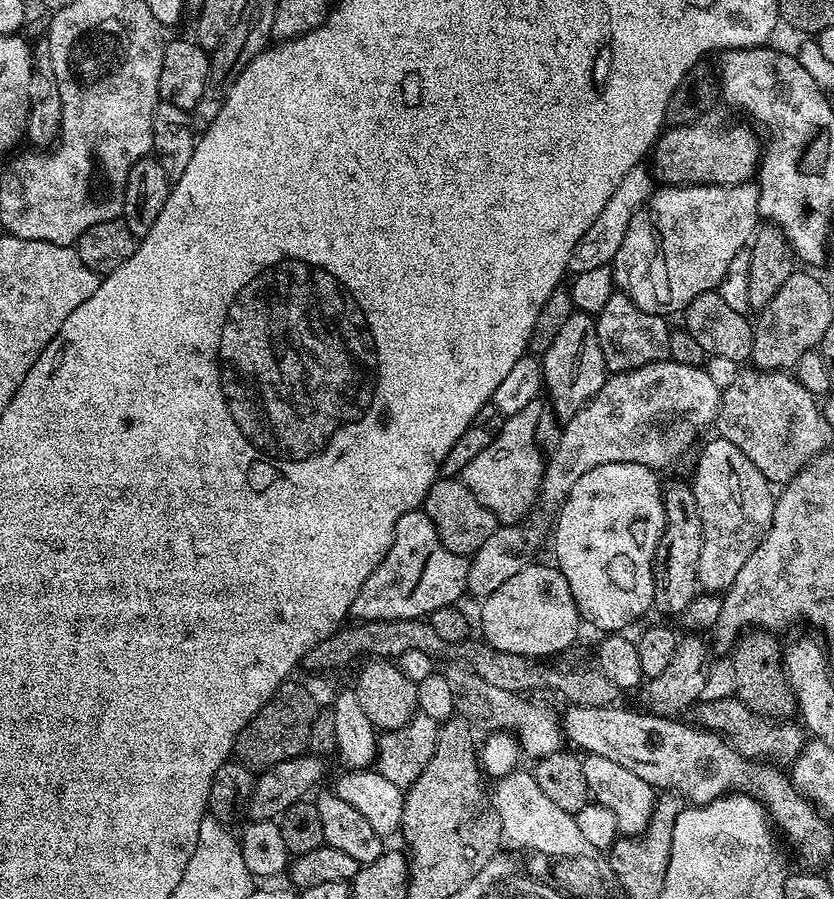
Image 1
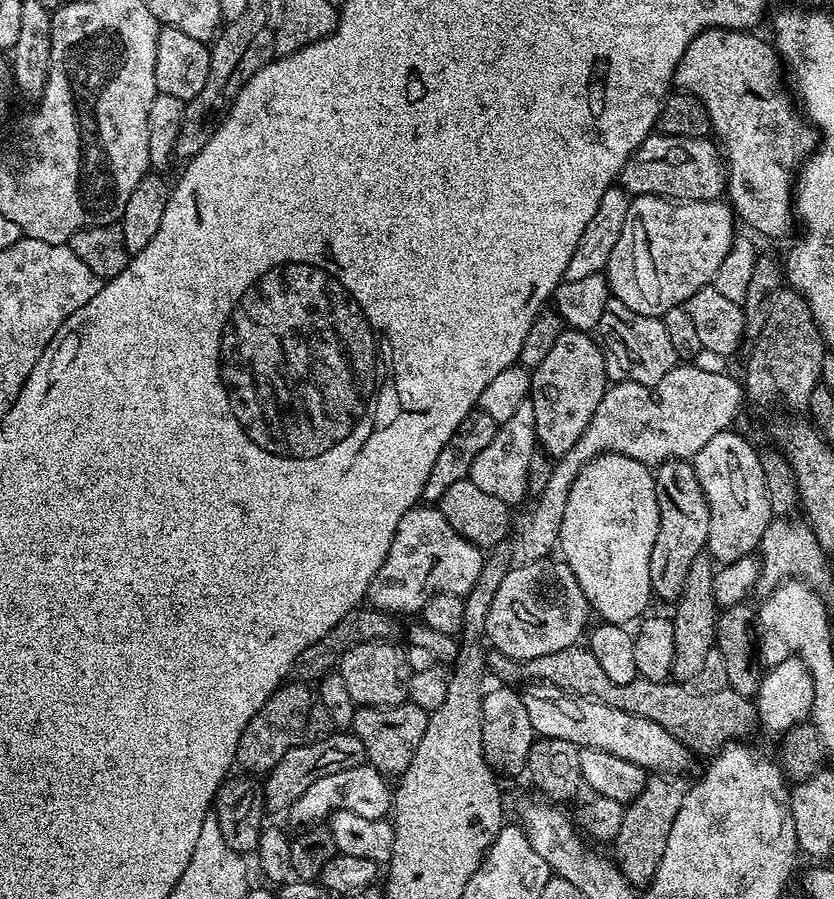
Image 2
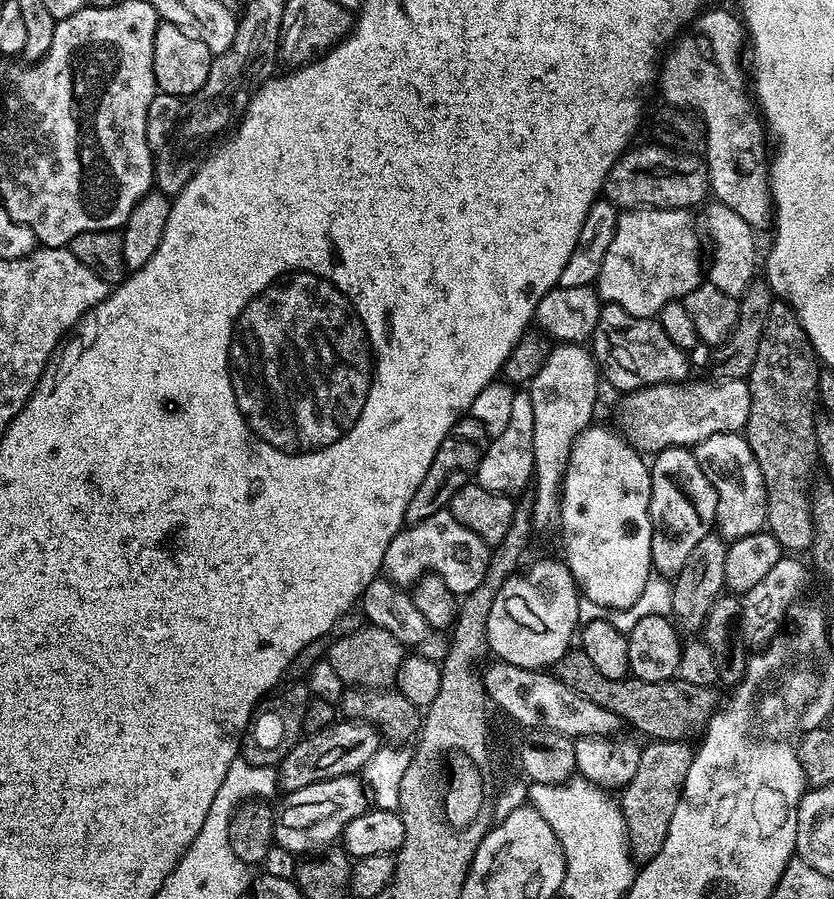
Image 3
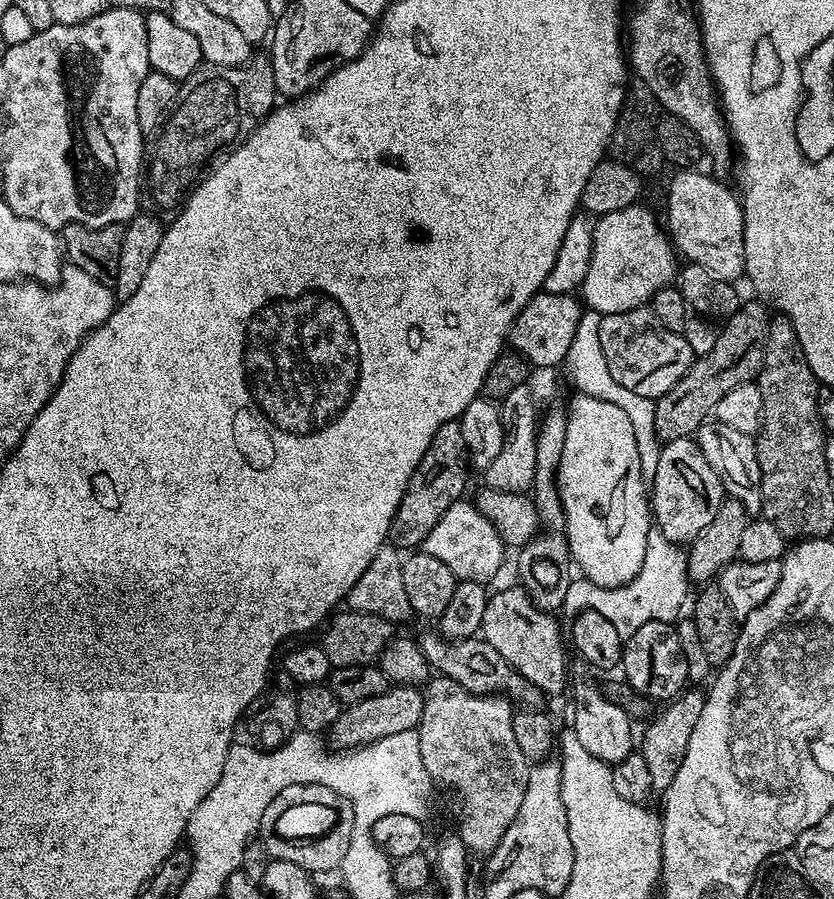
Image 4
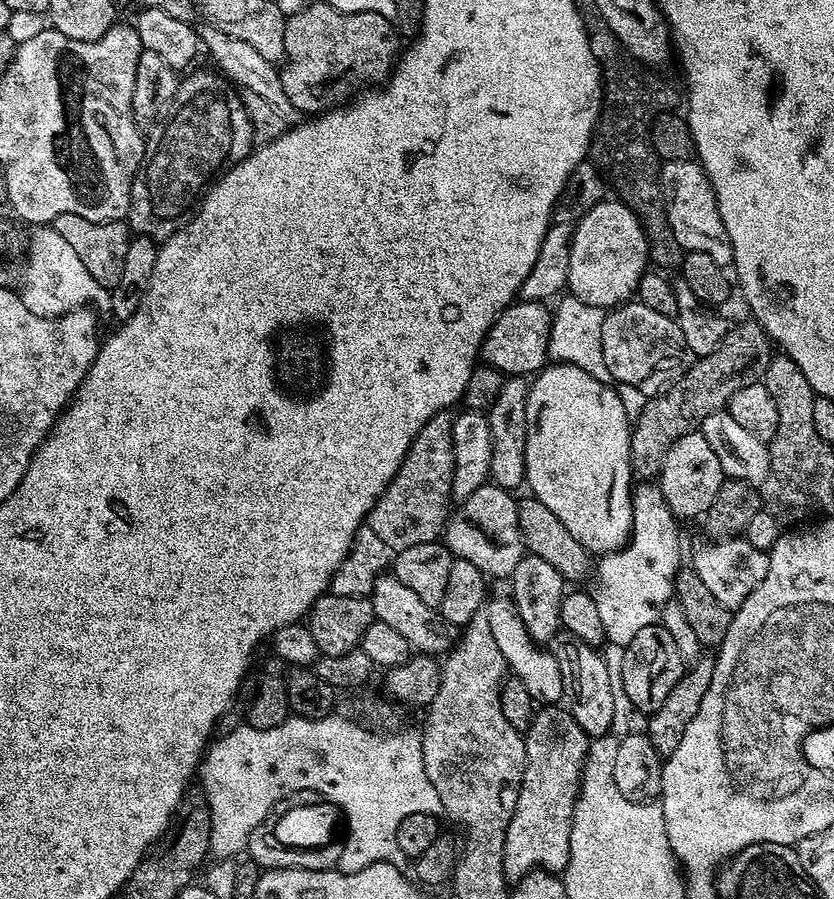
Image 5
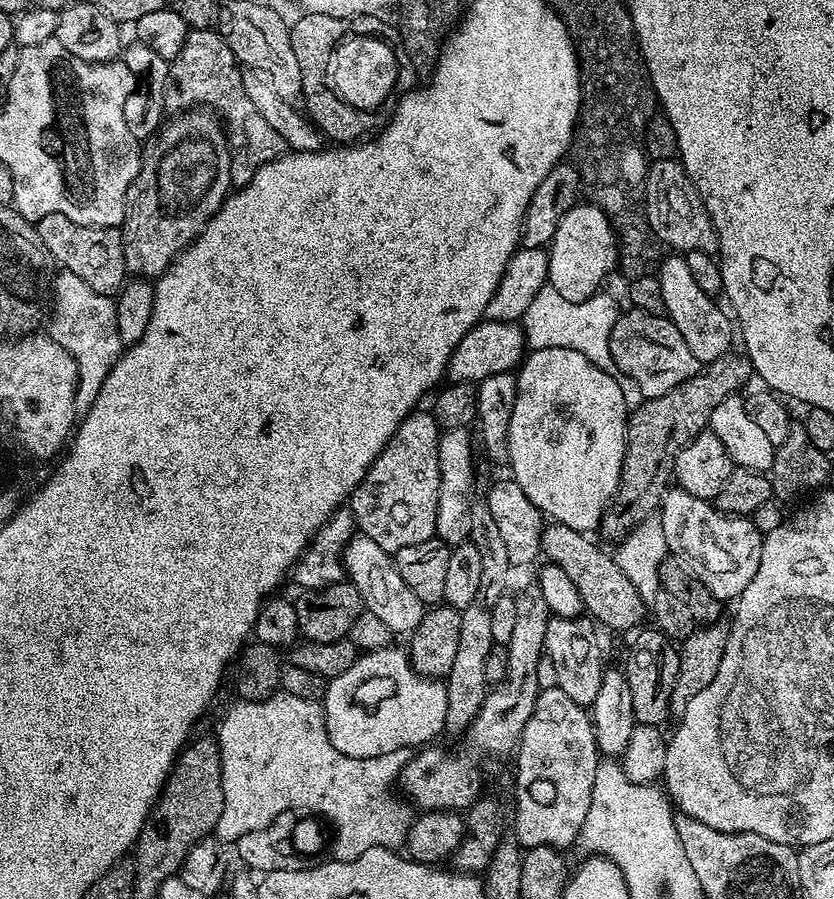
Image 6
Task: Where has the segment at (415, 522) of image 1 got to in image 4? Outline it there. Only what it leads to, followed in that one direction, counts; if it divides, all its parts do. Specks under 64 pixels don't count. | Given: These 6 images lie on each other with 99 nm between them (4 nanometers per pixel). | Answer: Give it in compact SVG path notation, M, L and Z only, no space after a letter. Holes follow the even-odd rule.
M461 498L452 503L450 510L446 510L442 518L438 518L438 526L434 526L430 534L426 534L422 551L434 554L434 558L446 562L457 581L473 580L475 583L487 585L488 580L499 574L500 567L504 564L506 545L492 523L482 518L475 503L471 499Z

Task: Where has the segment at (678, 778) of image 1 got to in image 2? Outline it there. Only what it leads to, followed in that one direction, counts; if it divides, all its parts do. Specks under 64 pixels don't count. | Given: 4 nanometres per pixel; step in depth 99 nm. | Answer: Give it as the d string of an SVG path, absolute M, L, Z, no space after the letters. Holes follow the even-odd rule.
M528 684L522 692L526 711L537 737L549 740L562 738L574 742L580 749L606 750L618 758L634 762L648 774L684 774L694 759L693 753L674 734L662 730L648 718L626 714L626 710L614 710L602 702L587 700L581 696L569 696L549 684Z

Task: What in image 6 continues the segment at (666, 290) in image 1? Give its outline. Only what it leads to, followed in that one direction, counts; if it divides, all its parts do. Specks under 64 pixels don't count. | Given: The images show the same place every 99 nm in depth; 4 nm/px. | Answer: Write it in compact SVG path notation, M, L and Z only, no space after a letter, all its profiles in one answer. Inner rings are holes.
M581 202L572 207L558 222L552 243L547 245L548 282L562 298L582 302L597 292L604 279L618 268L618 237L608 215L598 205Z

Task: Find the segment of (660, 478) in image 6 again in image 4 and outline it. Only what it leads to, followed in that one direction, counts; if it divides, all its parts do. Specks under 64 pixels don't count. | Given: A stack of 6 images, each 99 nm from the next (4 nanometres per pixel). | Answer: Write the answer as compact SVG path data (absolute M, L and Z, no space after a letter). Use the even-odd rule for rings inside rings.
M745 299L732 316L723 321L716 333L716 341L705 356L696 356L688 373L666 394L656 401L654 410L654 430L661 442L691 437L715 413L718 402L743 384L751 384L762 370L764 343L768 333L770 312L759 299Z

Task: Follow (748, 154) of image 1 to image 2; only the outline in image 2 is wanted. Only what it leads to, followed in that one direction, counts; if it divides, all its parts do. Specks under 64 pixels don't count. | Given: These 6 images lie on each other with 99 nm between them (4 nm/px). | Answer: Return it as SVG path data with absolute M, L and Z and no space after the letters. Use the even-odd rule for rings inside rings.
M653 134L647 136L642 146L620 171L618 184L629 197L661 196L663 200L719 200L728 187L728 170L721 149L711 144L711 139L678 138Z

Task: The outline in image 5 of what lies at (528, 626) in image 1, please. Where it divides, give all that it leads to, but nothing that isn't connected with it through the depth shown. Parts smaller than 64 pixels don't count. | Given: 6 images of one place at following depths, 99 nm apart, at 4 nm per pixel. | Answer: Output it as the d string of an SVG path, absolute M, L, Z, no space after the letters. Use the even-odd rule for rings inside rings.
M489 599L486 604L486 611L490 618L490 630L494 634L494 643L498 646L498 650L502 650L502 658L507 671L513 676L520 677L522 686L526 686L530 698L537 705L555 705L559 701L556 699L561 699L564 696L562 670L558 670L555 655L530 638L526 626L522 626L522 618L511 599Z

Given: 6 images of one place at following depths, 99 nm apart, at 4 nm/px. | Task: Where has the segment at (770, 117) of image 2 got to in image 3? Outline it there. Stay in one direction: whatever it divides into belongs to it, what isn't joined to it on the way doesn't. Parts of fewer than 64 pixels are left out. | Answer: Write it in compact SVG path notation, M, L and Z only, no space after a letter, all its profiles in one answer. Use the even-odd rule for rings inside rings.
M710 8L701 11L675 37L671 47L663 53L658 64L658 92L660 88L661 94L664 95L665 105L681 110L691 110L702 121L704 125L703 155L706 157L708 187L711 195L719 203L734 210L734 214L738 214L742 222L746 222L754 230L760 230L767 220L769 223L774 209L772 193L768 187L769 161L766 159L766 152L764 156L766 130L762 125L761 117L754 111L753 101L746 91L745 73L744 76L740 73L740 64L736 61L740 56L740 46L744 46L746 42L746 29L735 11L727 12L724 8Z

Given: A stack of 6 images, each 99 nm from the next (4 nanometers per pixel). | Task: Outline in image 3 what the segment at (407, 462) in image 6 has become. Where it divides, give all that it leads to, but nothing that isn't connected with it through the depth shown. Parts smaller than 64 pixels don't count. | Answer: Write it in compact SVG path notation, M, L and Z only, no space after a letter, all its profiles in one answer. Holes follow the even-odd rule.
M465 418L457 422L446 434L442 446L438 446L438 454L434 454L434 462L430 462L430 470L426 470L426 478L422 478L422 486L414 490L414 498L410 498L410 506L406 506L405 521L417 524L430 514L445 511L451 505L454 494L462 490L475 477L484 449L488 447L489 437L482 430L477 420Z

